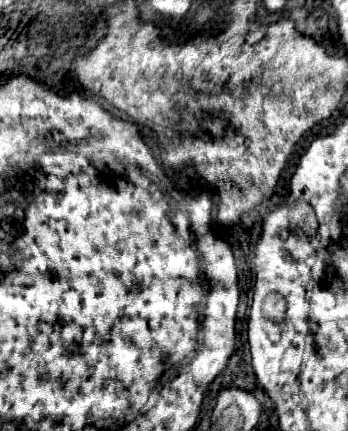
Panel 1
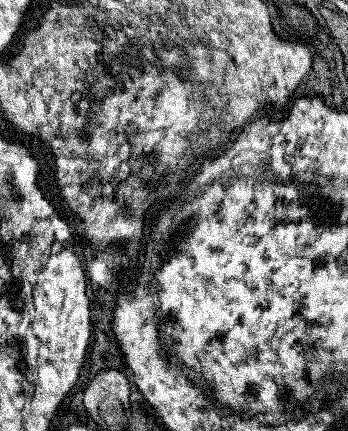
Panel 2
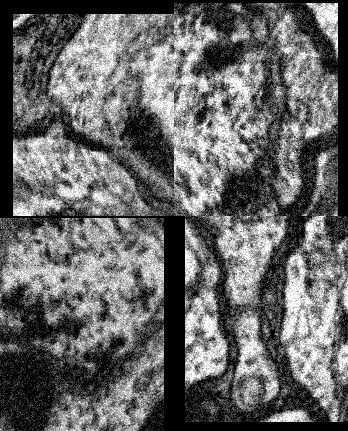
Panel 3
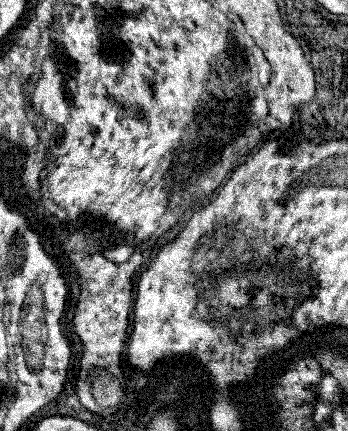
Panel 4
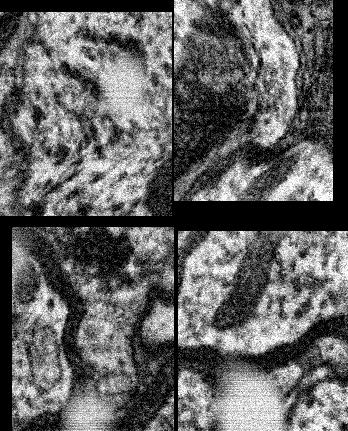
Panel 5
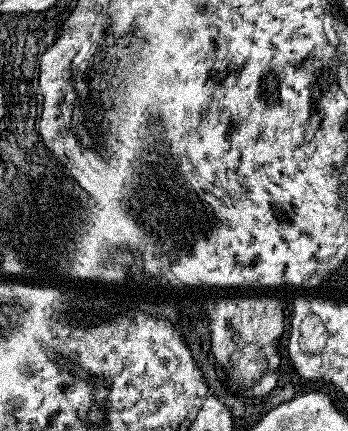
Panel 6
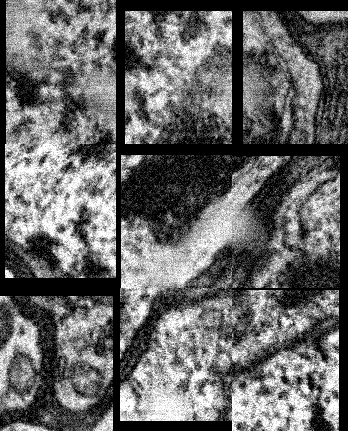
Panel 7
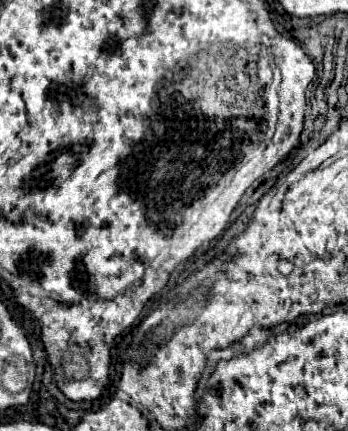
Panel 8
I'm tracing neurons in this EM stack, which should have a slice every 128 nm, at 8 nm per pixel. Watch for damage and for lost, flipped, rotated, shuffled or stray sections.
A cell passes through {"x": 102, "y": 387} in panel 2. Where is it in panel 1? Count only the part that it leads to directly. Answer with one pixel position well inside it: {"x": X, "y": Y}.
{"x": 236, "y": 403}

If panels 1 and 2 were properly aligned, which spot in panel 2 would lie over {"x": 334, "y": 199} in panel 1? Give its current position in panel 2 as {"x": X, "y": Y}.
{"x": 13, "y": 199}

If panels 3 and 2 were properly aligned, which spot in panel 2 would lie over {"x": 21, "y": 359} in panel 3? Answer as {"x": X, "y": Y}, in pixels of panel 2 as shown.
{"x": 315, "y": 357}

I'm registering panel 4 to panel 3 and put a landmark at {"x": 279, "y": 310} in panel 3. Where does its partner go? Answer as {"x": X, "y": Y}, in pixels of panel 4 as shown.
{"x": 79, "y": 320}

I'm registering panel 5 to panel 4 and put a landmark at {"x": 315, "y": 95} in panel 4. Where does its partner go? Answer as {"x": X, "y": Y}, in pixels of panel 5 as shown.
{"x": 300, "y": 80}

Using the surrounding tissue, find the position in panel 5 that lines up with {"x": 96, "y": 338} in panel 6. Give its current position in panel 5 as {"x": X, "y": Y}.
{"x": 250, "y": 365}

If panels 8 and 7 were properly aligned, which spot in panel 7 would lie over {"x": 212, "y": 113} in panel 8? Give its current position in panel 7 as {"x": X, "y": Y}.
{"x": 220, "y": 123}

